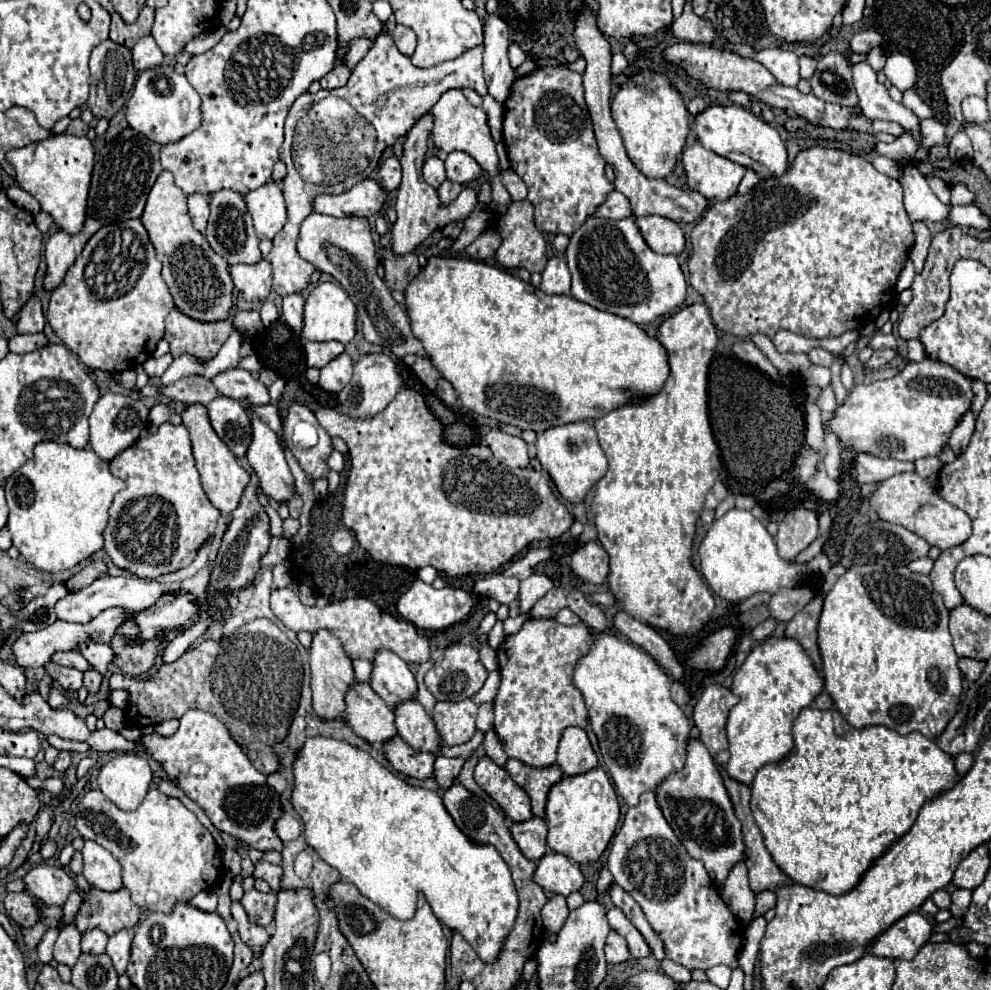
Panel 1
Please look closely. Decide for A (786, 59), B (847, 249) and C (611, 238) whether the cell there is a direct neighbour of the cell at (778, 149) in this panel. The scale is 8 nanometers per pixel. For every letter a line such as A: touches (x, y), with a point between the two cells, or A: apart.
A: apart
B: touches (777, 176)
C: apart

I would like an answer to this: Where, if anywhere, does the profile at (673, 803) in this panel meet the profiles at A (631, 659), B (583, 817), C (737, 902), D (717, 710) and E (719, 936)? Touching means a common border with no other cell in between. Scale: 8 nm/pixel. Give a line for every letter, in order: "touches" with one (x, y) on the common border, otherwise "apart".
A: touches (675, 770)
B: apart
C: touches (728, 872)
D: touches (708, 752)
E: touches (682, 843)

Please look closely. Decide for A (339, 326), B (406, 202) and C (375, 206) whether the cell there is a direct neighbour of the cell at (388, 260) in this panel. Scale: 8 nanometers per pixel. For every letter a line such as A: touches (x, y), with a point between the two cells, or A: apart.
A: apart
B: touches (400, 253)
C: apart

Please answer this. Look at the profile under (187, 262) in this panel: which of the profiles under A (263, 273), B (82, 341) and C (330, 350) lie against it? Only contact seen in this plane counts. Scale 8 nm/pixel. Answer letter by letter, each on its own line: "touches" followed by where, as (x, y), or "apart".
A: touches (231, 279)
B: touches (159, 261)
C: apart

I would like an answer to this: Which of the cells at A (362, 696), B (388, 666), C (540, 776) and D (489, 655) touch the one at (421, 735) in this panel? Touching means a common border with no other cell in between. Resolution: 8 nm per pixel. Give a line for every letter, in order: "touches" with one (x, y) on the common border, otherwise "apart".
A: touches (394, 722)
B: touches (404, 701)
C: apart
D: apart

